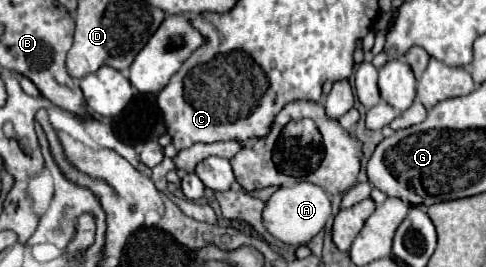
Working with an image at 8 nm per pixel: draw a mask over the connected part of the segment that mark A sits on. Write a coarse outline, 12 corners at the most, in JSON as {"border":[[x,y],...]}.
{"border":[[311,182],[279,188],[263,208],[265,228],[301,246],[331,216]]}

